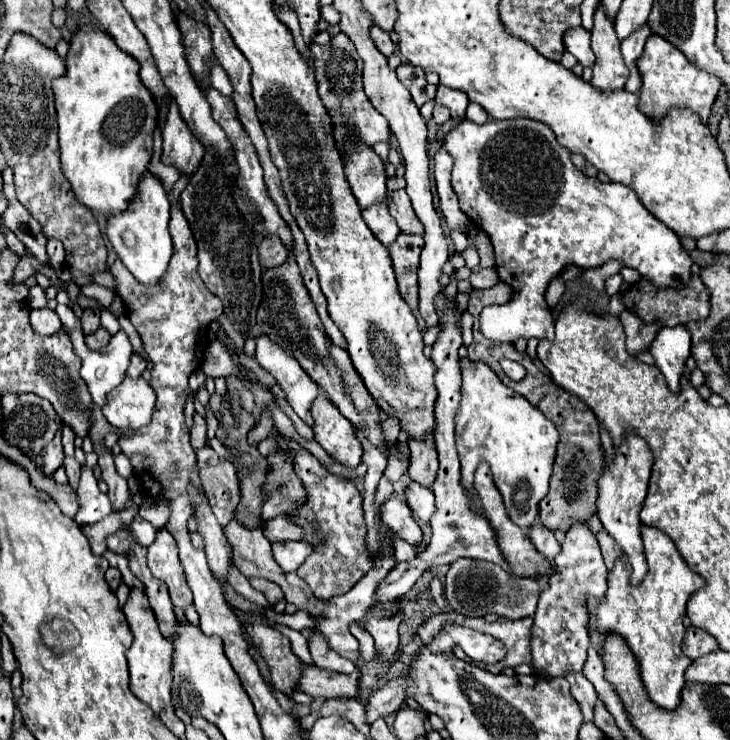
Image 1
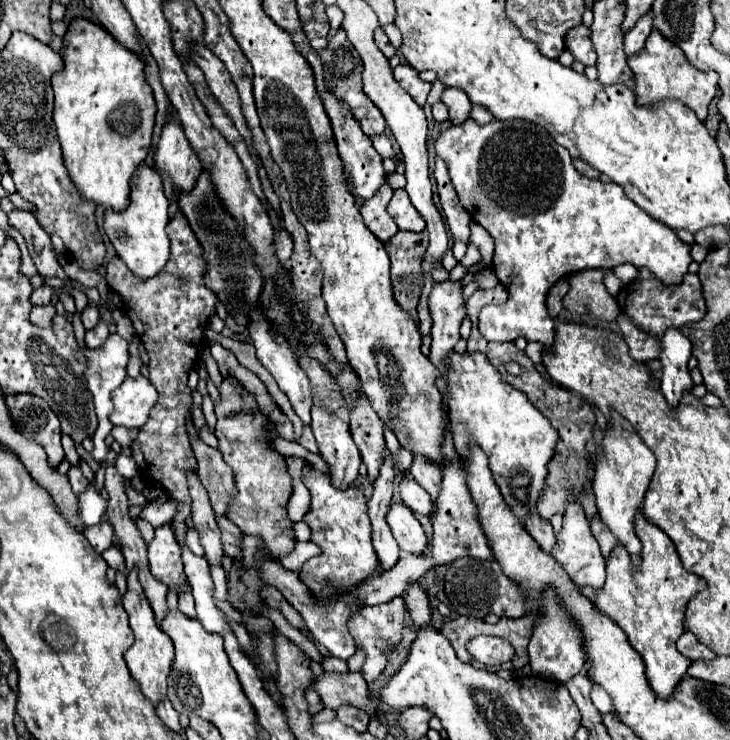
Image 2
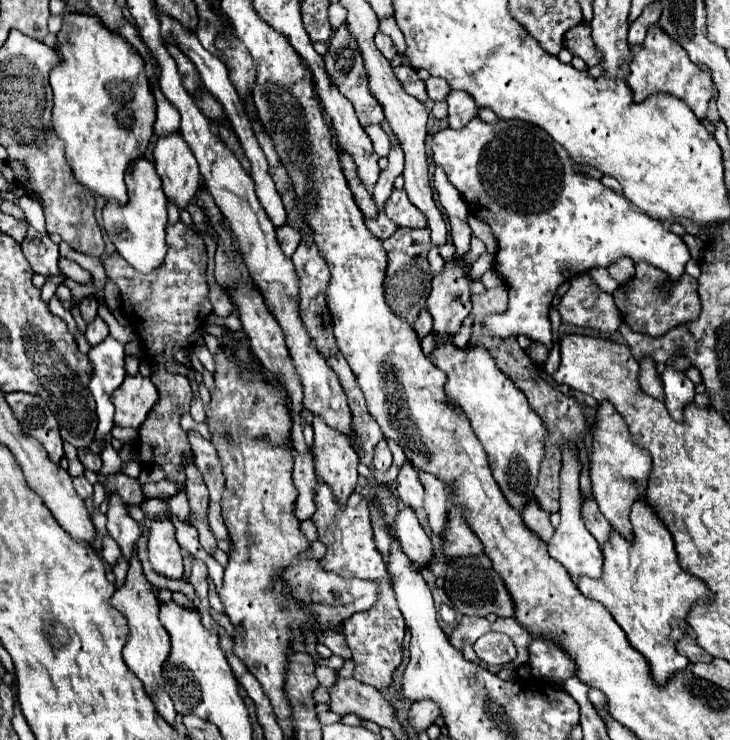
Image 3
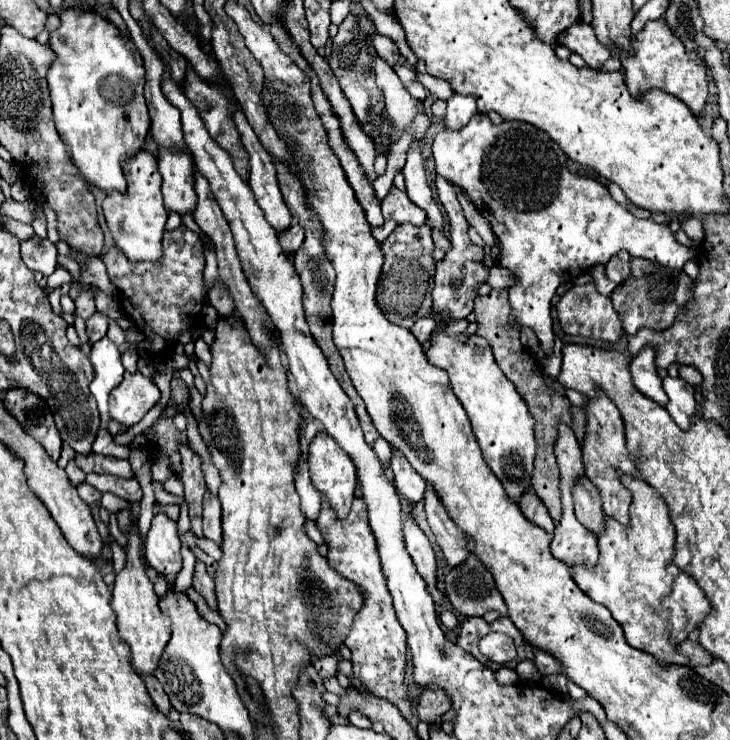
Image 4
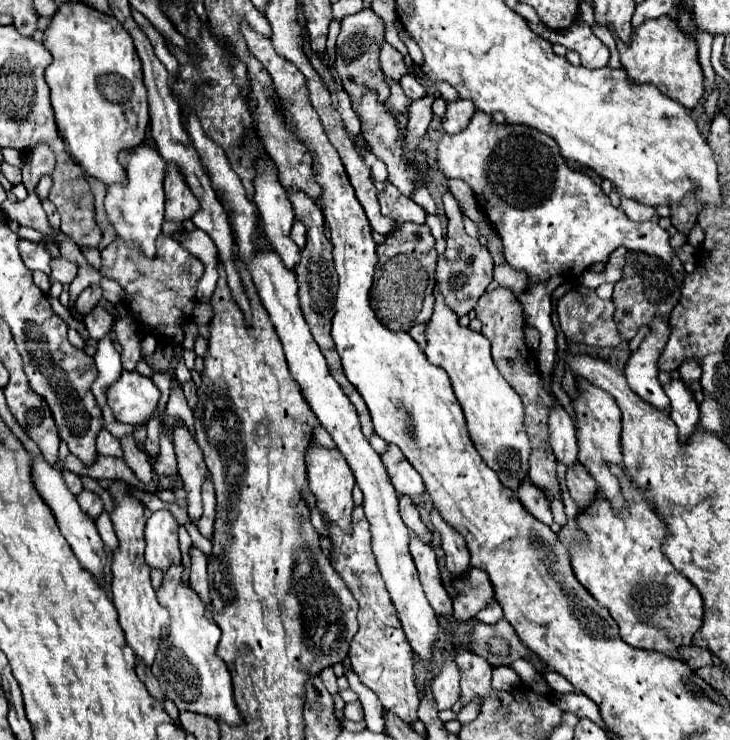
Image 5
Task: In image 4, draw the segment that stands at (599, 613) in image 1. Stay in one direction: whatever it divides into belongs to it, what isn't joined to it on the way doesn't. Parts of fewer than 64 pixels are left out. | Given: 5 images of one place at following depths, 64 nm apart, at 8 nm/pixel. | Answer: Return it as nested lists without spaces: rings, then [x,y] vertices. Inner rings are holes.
[[[622,472],[620,480],[632,492],[630,522],[622,526],[618,520],[604,516],[604,530],[596,536],[600,552],[598,562],[594,568],[574,564],[574,580],[582,592],[612,612],[632,648],[644,650],[660,662],[688,664],[688,660],[678,654],[676,646],[706,618],[710,600],[686,572],[680,572],[672,564],[674,526],[666,504],[644,480]]]

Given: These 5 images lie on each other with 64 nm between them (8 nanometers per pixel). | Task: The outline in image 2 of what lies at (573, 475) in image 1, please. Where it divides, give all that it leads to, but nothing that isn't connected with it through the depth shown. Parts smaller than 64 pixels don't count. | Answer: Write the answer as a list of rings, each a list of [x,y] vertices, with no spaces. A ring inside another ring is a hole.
[[[498,284],[492,290],[476,290],[468,298],[468,302],[466,302],[468,318],[472,320],[472,334],[468,338],[468,352],[476,352],[476,350],[484,352],[490,358],[490,362],[494,364],[494,368],[502,374],[504,382],[508,382],[516,390],[524,392],[528,396],[528,400],[534,404],[534,408],[538,408],[550,420],[552,428],[556,428],[556,432],[560,436],[558,442],[556,442],[556,448],[554,448],[554,456],[548,462],[548,478],[544,482],[544,488],[542,488],[542,492],[538,496],[538,504],[536,504],[538,506],[538,514],[544,520],[550,520],[554,514],[562,514],[564,512],[570,488],[574,490],[574,496],[580,500],[584,482],[592,480],[592,476],[594,476],[594,468],[588,466],[588,460],[586,460],[586,456],[588,456],[586,442],[592,438],[592,426],[594,426],[596,418],[594,418],[592,406],[586,400],[582,400],[578,394],[568,392],[568,390],[552,384],[550,380],[542,378],[538,374],[538,370],[534,368],[532,360],[524,352],[520,352],[514,346],[514,342],[488,342],[488,340],[484,340],[484,336],[480,336],[480,332],[478,332],[478,314],[480,314],[480,310],[484,306],[490,306],[490,304],[504,304],[506,300],[508,300],[508,292],[506,292],[506,288],[502,284]],[[508,362],[516,362],[520,366],[522,374],[520,376],[508,374],[506,368],[504,368]]]

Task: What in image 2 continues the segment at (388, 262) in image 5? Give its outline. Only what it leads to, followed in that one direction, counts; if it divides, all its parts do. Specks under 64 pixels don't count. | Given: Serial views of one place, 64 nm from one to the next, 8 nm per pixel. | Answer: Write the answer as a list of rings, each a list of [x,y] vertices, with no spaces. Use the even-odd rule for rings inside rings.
[[[398,230],[390,240],[384,242],[384,246],[390,256],[394,300],[416,320],[416,306],[424,288],[422,260],[428,248],[428,234]]]

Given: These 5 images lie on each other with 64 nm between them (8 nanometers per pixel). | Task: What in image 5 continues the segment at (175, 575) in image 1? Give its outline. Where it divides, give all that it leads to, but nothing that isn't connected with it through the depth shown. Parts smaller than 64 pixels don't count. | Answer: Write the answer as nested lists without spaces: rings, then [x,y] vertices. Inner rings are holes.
[[[158,510],[146,520],[146,564],[152,568],[166,570],[170,564],[180,564],[180,544],[178,544],[178,522],[168,510]]]

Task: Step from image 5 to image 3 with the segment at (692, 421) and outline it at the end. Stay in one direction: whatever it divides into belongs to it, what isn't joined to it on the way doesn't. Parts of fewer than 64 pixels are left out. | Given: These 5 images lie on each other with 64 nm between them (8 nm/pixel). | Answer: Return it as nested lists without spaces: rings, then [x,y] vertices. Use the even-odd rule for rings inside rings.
[[[674,360],[666,364],[666,372],[662,374],[664,392],[666,392],[666,408],[676,422],[682,422],[684,408],[694,400],[696,392],[694,392],[694,384],[684,376],[684,372],[672,370],[672,362]]]

